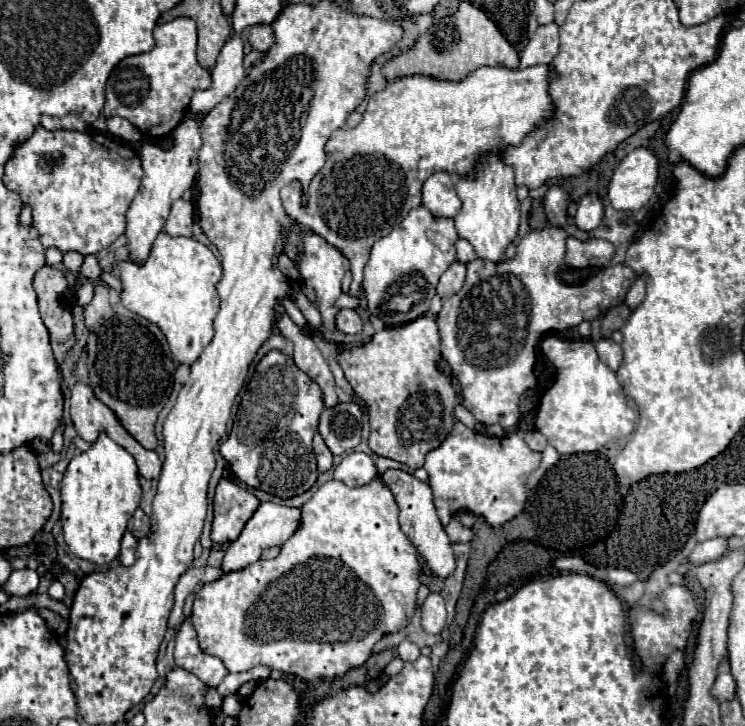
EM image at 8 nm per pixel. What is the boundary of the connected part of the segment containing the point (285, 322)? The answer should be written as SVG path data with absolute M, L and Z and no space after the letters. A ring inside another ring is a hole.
M288 315L280 317L276 327L280 329L280 333L292 341L294 345L294 353L292 359L296 363L296 367L300 371L304 371L322 391L322 401L326 407L336 407L338 405L338 397L336 397L336 385L334 385L334 377L330 367L326 365L322 353L318 351L318 347L314 345L314 341L310 337L306 337L298 325L294 325L290 321Z

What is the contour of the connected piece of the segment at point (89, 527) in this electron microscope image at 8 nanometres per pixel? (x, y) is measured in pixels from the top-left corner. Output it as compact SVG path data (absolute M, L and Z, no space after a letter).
M104 433L92 447L76 455L62 479L62 529L70 553L78 559L110 565L120 557L120 541L140 503L138 469L132 455Z

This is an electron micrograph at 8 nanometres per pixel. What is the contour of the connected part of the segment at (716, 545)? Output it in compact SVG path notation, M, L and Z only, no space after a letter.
M706 539L696 545L690 555L690 563L706 563L722 557L726 553L726 539Z

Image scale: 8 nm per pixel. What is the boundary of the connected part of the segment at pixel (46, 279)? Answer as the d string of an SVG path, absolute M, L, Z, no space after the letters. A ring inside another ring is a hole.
M50 265L42 267L34 277L40 317L50 333L52 343L66 343L74 333L72 313L60 303L60 297L70 289L66 273Z

